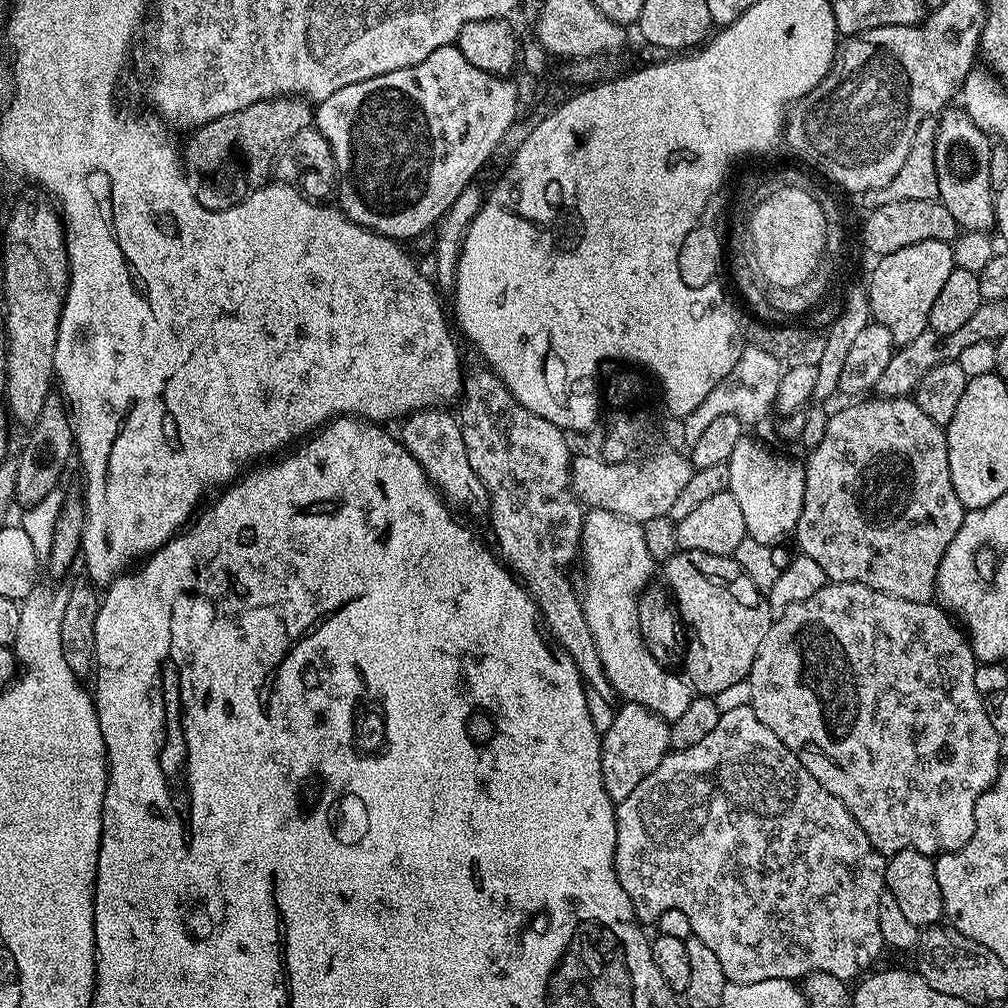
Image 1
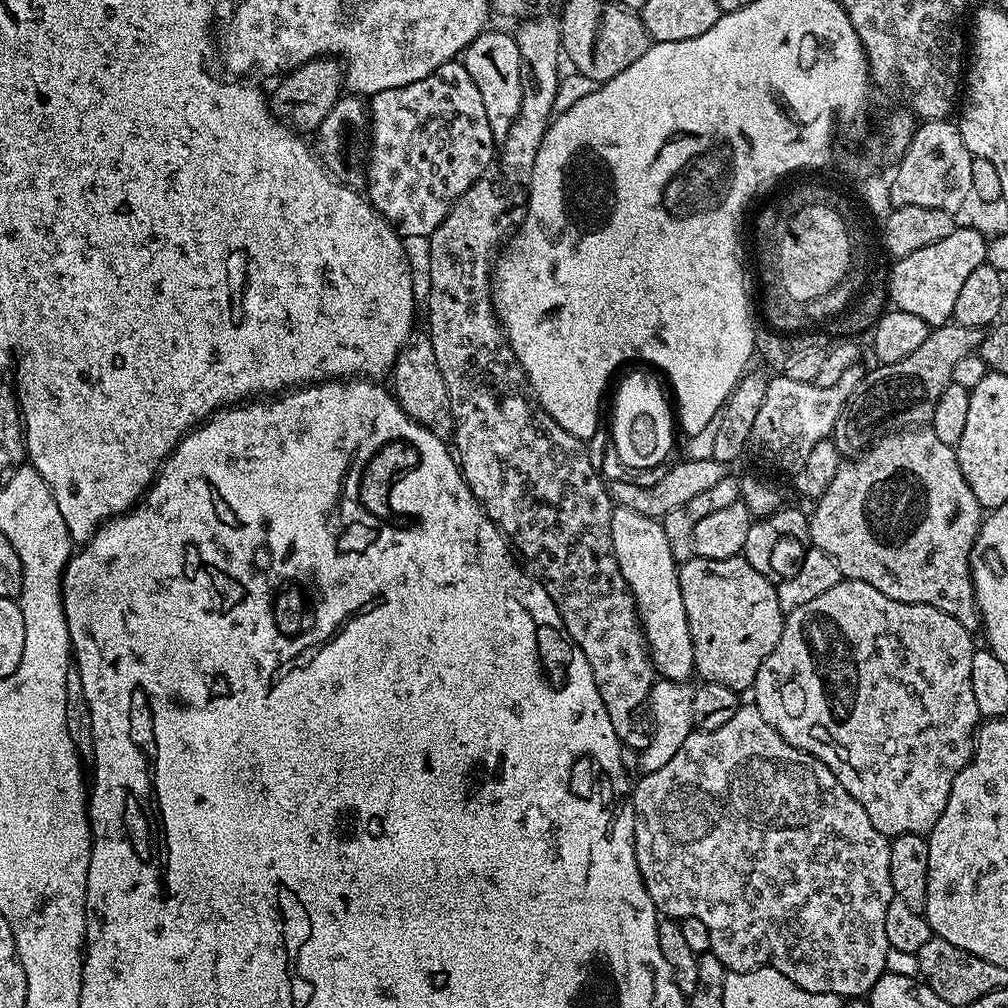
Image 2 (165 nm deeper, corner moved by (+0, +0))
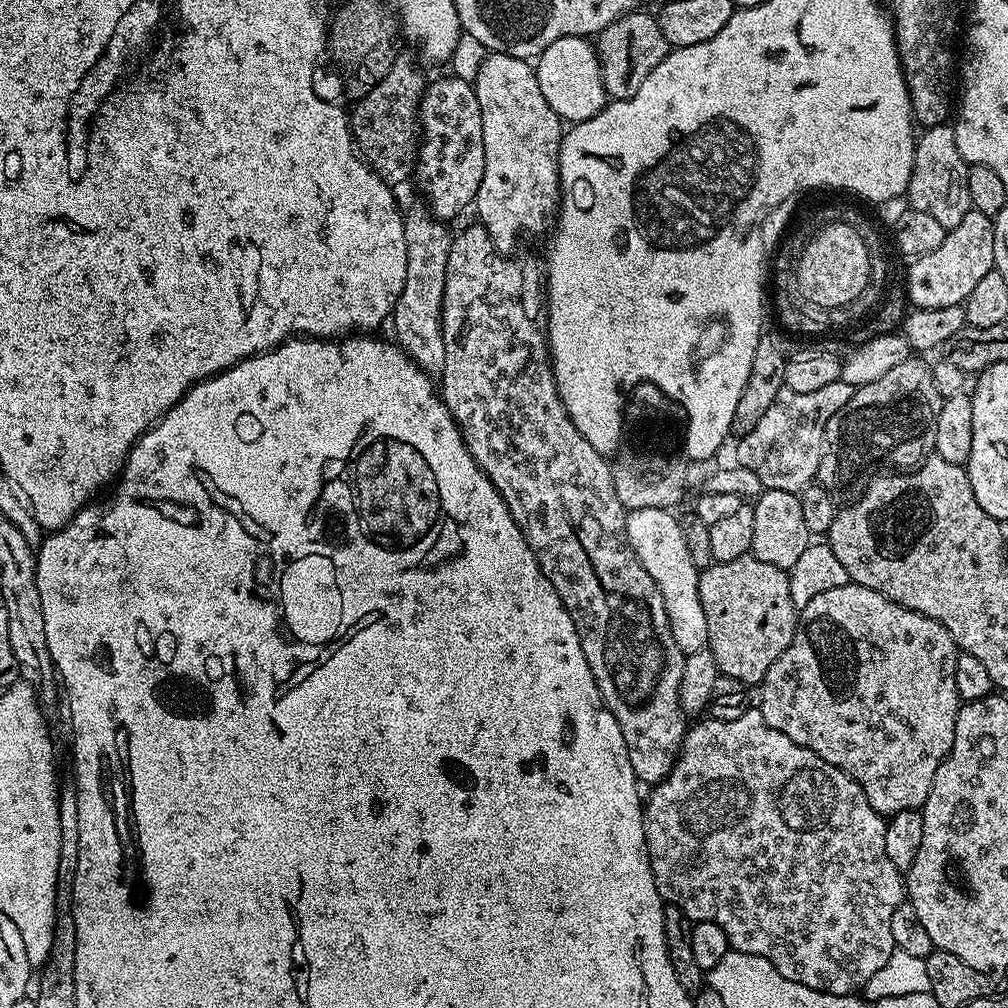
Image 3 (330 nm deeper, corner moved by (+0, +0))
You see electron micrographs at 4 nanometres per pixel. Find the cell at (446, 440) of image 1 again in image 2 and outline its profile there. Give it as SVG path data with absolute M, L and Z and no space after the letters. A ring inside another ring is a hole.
M417 335L407 348L403 348L392 367L391 380L394 395L408 416L417 420L423 428L430 430L435 436L448 438L453 435L452 407L450 394L446 390L446 378L442 378L442 370L438 370L438 358L434 358L432 341L427 335Z

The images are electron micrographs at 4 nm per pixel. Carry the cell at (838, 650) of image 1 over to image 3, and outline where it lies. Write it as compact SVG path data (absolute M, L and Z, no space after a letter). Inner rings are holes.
M849 582L846 586L837 586L834 590L825 590L824 593L818 594L810 602L810 606L799 609L798 619L796 621L796 633L786 646L786 650L770 666L770 670L764 676L762 683L759 685L760 704L758 710L762 718L774 730L786 734L798 746L809 748L818 758L830 762L838 770L842 770L850 778L862 786L870 806L885 818L891 818L902 810L920 810L923 809L926 798L930 794L930 786L934 782L934 774L938 770L940 761L948 757L949 750L952 749L954 742L954 726L956 719L962 707L962 701L958 694L958 686L954 684L954 666L958 649L950 630L942 626L929 616L918 614L909 608L903 608L900 604L895 604L888 600L882 594L870 590L861 584Z

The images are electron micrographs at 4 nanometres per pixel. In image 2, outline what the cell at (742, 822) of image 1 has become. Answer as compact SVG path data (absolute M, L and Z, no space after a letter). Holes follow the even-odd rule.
M742 706L738 710L738 714L734 714L734 718L730 718L730 722L726 722L726 726L718 726L718 730L710 730L709 732L692 731L686 738L686 742L682 742L678 754L674 754L674 758L670 758L670 762L666 762L666 766L662 766L662 770L654 770L641 775L639 778L641 780L637 784L635 781L634 787L631 789L636 861L638 862L638 870L642 874L642 882L654 902L657 913L668 918L689 916L690 918L700 919L705 924L706 930L710 930L711 952L724 963L729 972L749 972L755 968L773 968L782 974L786 974L786 978L790 978L790 982L794 982L799 988L807 992L834 994L841 998L864 998L871 993L874 982L878 982L878 978L883 976L886 971L887 952L889 950L888 939L886 938L886 906L891 902L894 895L892 883L890 882L890 850L888 849L890 840L889 837L883 836L878 830L874 830L874 822L870 822L870 818L866 818L866 810L862 810L862 806L858 806L858 802L854 802L854 798L850 798L850 794L846 794L842 782L838 782L838 778L834 778L832 771L821 760L814 758L808 752L790 746L790 742L786 742L780 737L754 706Z

